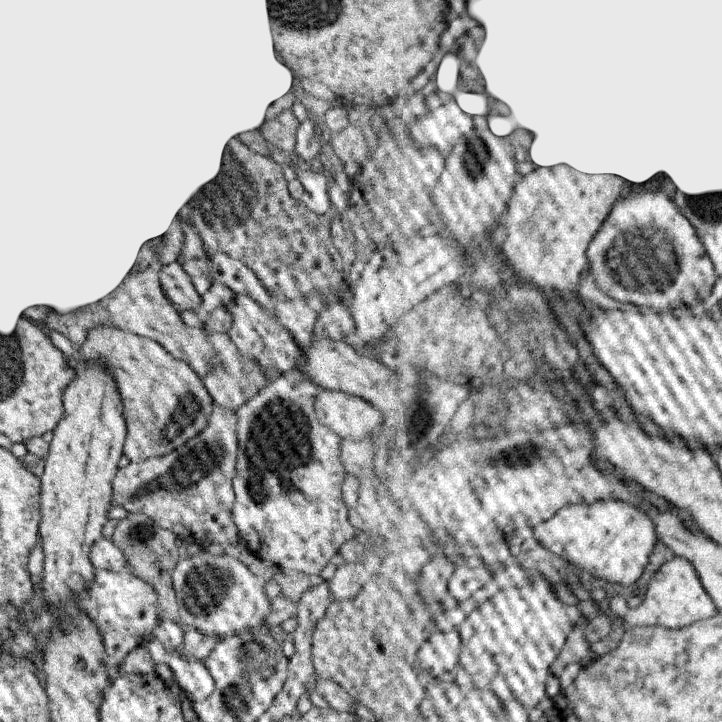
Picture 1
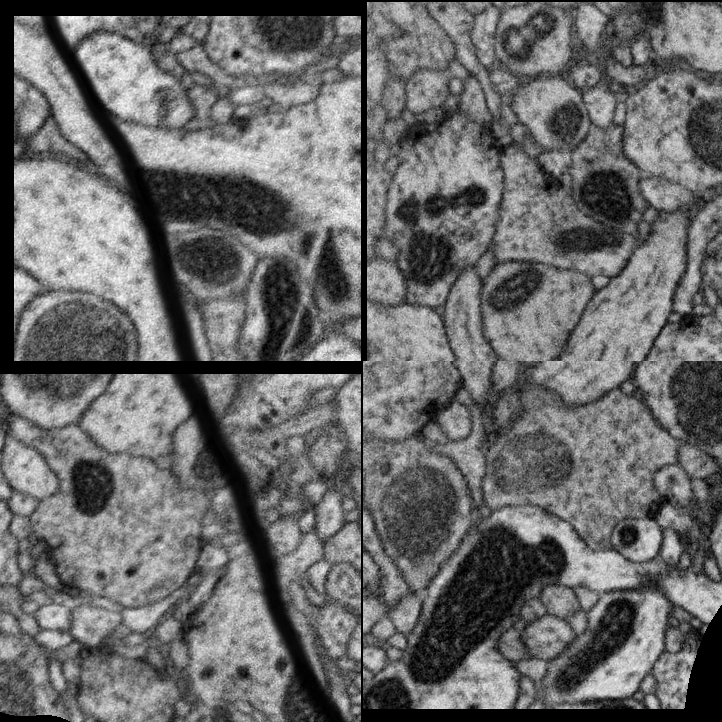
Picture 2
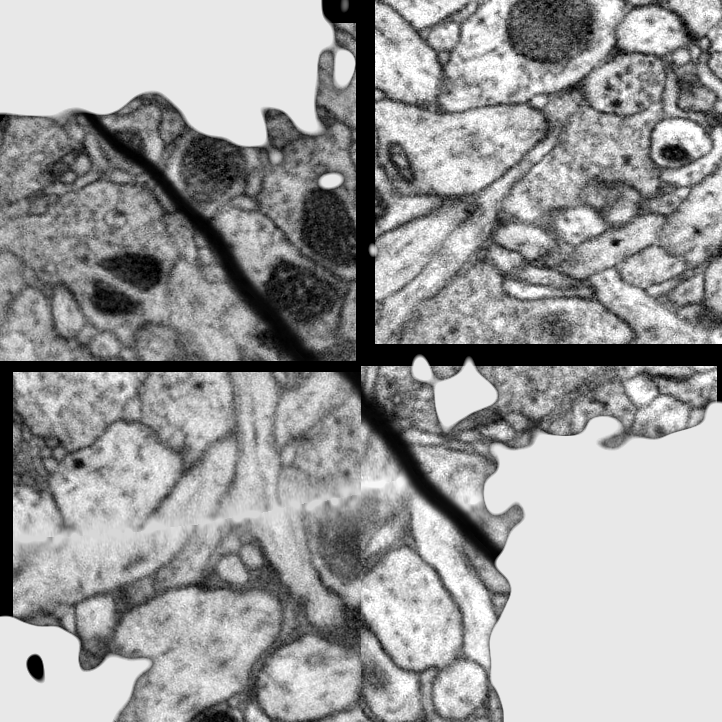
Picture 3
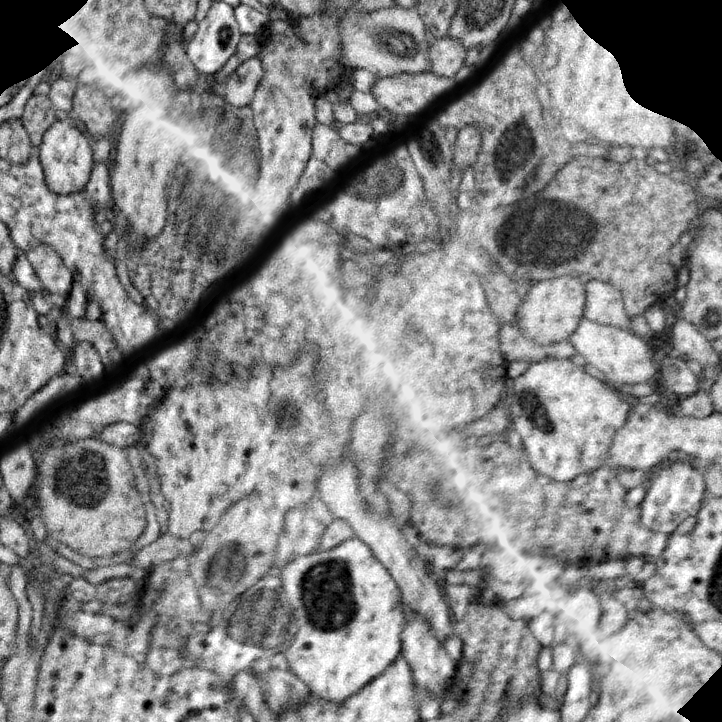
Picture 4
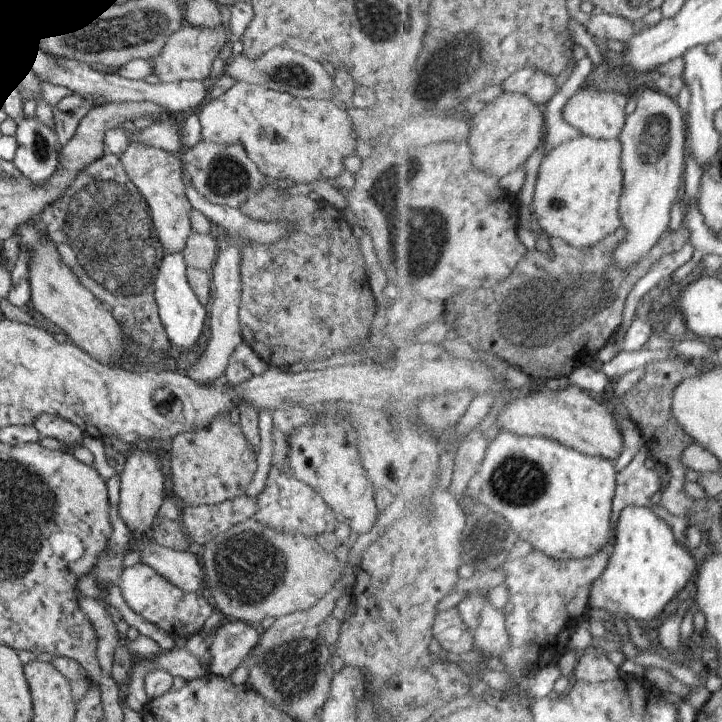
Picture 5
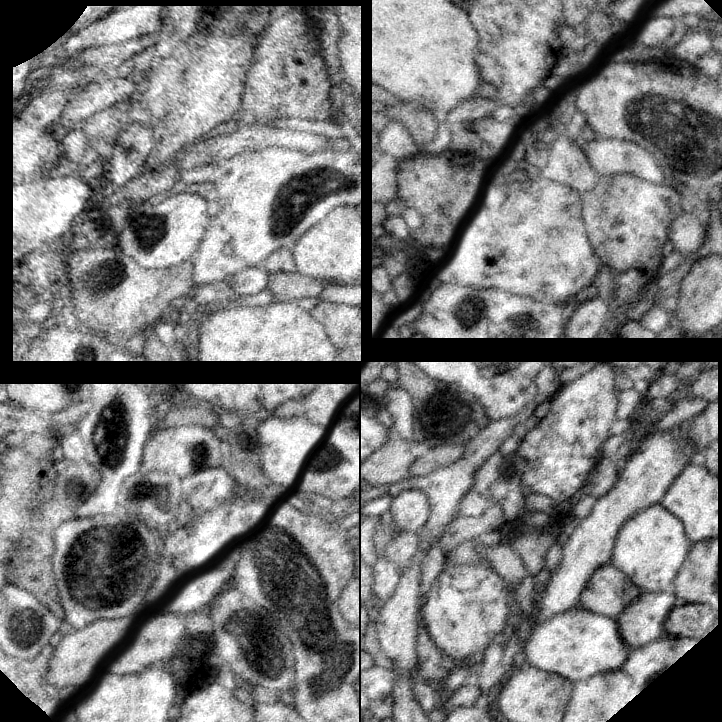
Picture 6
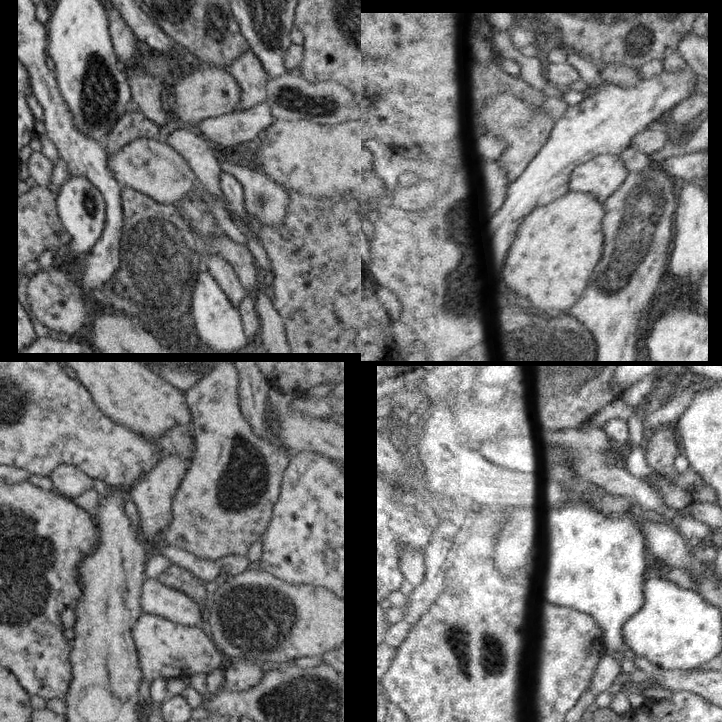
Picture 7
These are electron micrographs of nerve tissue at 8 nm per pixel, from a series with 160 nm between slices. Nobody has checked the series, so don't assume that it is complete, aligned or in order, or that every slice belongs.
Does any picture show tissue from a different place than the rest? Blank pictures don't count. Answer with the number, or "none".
6

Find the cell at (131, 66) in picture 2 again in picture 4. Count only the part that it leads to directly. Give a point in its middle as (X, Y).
(350, 610)

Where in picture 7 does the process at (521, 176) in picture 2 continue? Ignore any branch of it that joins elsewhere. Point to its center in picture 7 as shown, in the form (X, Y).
(222, 508)

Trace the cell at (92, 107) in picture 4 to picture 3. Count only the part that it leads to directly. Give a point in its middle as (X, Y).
(699, 6)

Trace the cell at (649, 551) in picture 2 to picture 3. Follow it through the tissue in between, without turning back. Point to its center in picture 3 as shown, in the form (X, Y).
(674, 141)

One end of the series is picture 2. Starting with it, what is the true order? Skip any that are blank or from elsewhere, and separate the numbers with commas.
2, 1, 3, 7, 5, 4

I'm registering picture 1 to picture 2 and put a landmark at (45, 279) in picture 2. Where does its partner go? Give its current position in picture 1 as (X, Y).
(689, 307)

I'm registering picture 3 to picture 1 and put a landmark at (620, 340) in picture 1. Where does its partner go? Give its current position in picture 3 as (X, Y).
(283, 594)

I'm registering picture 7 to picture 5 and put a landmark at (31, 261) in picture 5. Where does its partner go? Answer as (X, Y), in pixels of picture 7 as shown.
(86, 294)

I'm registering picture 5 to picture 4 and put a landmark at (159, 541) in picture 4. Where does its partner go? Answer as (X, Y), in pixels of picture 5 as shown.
(358, 549)

